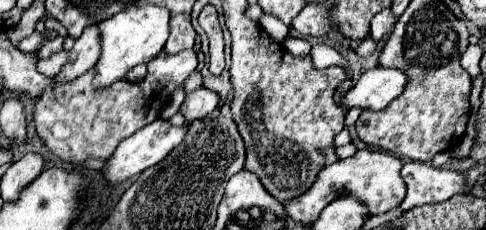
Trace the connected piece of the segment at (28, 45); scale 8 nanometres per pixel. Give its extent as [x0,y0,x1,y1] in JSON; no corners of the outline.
[17,32,43,52]

